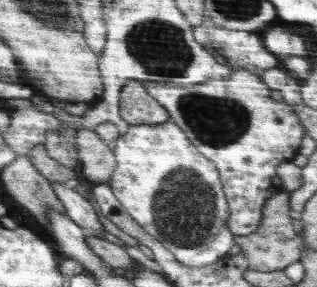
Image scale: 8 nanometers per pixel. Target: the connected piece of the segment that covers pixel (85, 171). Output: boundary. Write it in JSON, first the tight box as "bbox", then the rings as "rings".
{"bbox":[73,131,117,192],"rings":[[[94,131],[77,136],[75,144],[77,164],[73,169],[78,173],[76,178],[92,192],[102,181],[108,181],[113,176],[117,166],[116,154]]]}

